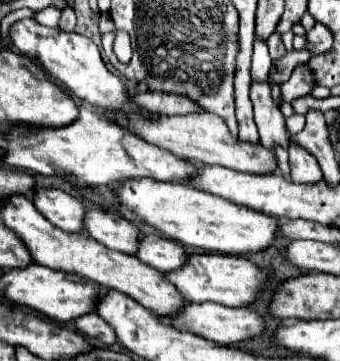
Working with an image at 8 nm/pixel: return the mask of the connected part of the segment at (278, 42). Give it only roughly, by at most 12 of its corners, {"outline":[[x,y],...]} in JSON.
{"outline":[[278,33],[268,37],[268,51],[272,59],[286,53]]}

